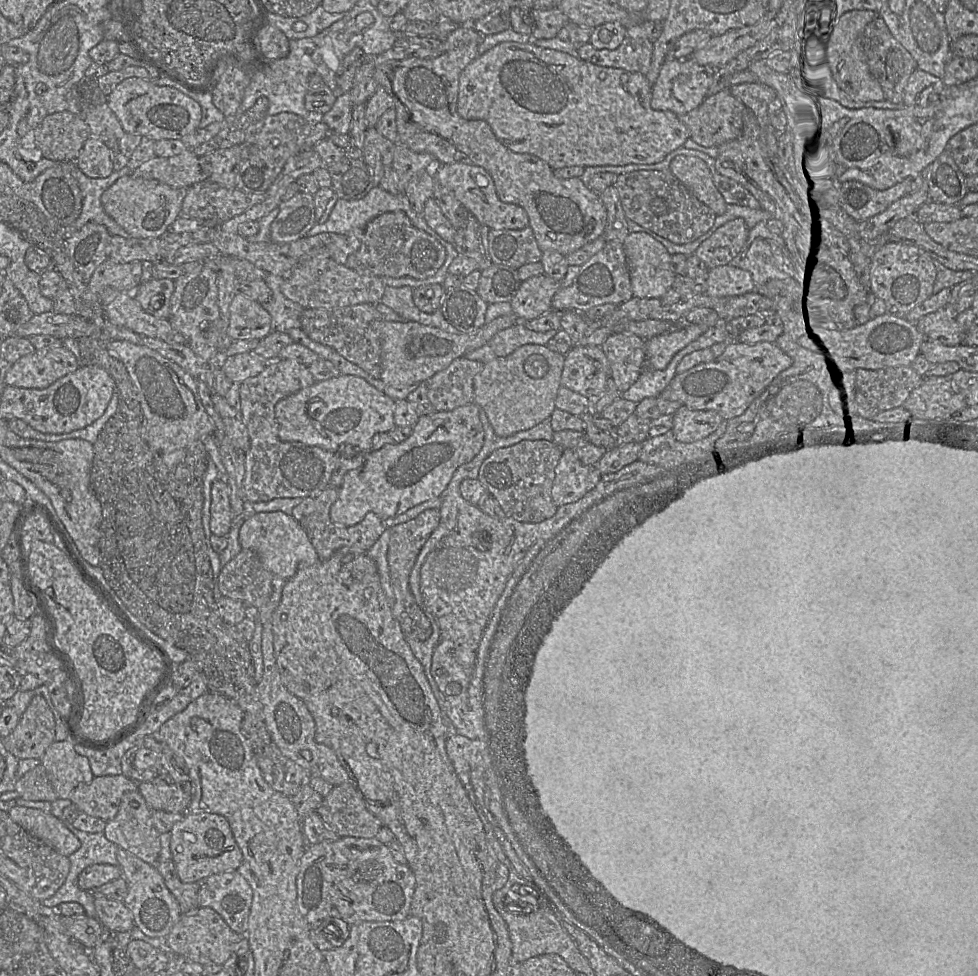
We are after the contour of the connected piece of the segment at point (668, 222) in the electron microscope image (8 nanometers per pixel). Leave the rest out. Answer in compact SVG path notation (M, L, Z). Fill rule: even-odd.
M640 170L620 174L614 186L627 219L675 244L695 241L713 227L717 217L715 212L699 201L670 170Z

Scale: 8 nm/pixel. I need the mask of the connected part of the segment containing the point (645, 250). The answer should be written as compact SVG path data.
M645 232L630 233L623 243L623 249L634 297L660 299L672 288L676 276L672 255L662 243Z

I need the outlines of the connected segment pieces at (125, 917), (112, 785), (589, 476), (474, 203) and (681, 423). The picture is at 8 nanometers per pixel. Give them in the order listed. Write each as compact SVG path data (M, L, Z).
M95 896L94 906L97 919L113 936L120 932L131 931L134 927L133 915L123 902Z
M122 774L94 777L91 782L78 786L69 800L80 813L107 822L116 816L123 795L136 790L138 783Z
M563 449L552 485L554 504L559 507L580 500L597 485L601 476L595 465L585 465L579 460L575 449Z
M453 163L443 167L454 196L481 224L493 230L520 230L529 226L529 216L525 209L516 204L502 202L496 192L494 180L484 168L465 163Z
M681 405L673 414L672 431L678 441L691 443L713 433L723 419L714 410L693 410Z

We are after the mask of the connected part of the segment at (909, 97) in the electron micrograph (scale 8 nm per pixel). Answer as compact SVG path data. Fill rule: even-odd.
M916 69L909 77L904 89L903 104L913 106L921 102L923 97L930 97L934 94L936 101L947 86L943 79L940 79L928 72Z

